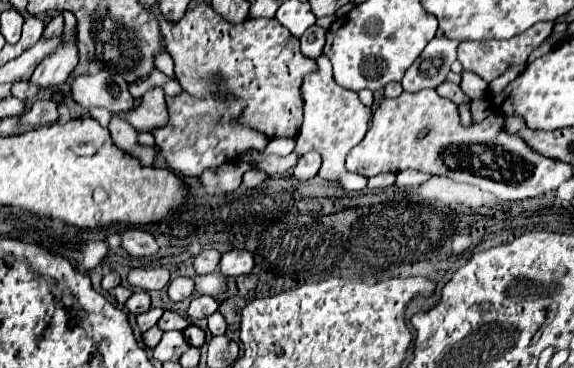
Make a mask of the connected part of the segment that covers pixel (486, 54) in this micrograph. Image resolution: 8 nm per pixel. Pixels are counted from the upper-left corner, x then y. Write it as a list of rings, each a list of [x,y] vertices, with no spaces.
[[[539,22],[537,26],[531,26],[529,30],[525,30],[523,34],[517,34],[515,38],[509,38],[507,42],[461,42],[457,48],[457,58],[463,64],[463,70],[471,70],[475,74],[479,74],[485,82],[491,82],[495,78],[499,78],[501,74],[507,72],[509,66],[517,66],[517,64],[525,64],[529,54],[541,46],[541,42],[551,34],[553,30],[553,22]]]

